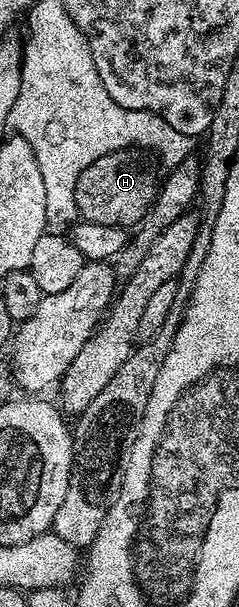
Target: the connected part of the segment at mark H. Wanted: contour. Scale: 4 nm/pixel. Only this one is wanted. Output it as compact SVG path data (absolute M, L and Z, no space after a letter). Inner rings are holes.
M132 148L115 150L94 160L94 164L78 176L74 200L76 213L83 221L125 228L143 223L145 214L152 209L152 201L156 199L158 177L139 156Z

